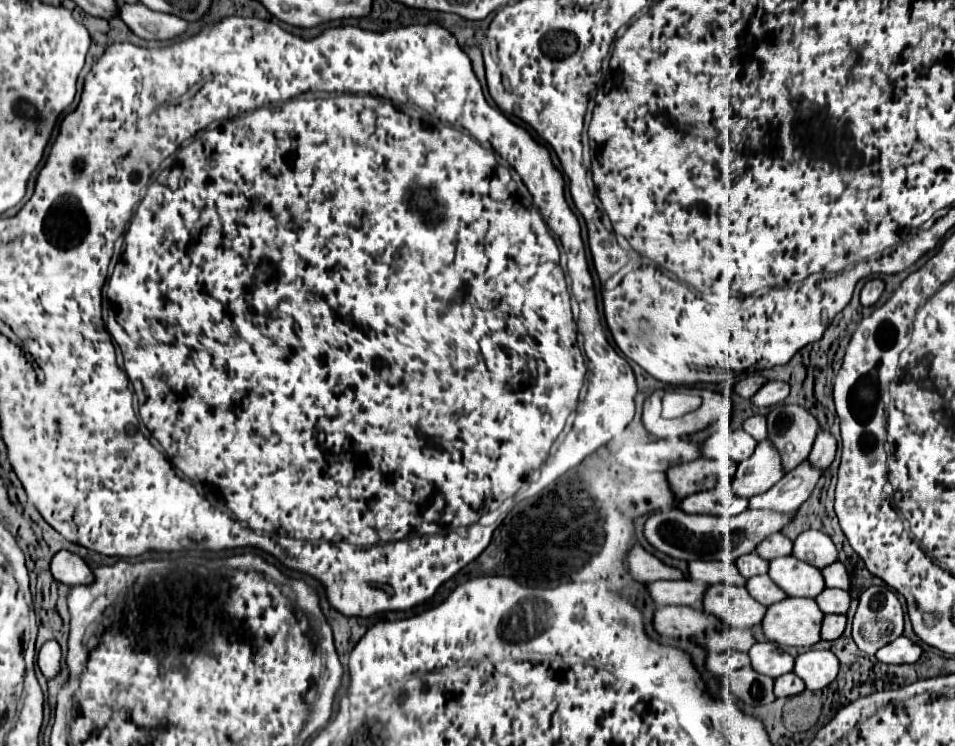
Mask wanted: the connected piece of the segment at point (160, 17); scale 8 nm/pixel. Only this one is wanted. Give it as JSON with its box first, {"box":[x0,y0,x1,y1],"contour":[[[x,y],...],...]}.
{"box":[118,3,186,41],"contour":[[[118,3],[118,17],[134,31],[138,37],[148,41],[166,41],[174,35],[180,35],[186,29],[182,17],[160,13],[148,9],[144,3]]]}

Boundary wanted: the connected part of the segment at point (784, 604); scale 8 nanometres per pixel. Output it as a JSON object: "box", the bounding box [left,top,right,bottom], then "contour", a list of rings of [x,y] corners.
{"box":[762,597,822,647],"contour":[[[786,597],[766,607],[762,631],[768,641],[788,647],[812,647],[820,641],[822,611],[814,599]]]}

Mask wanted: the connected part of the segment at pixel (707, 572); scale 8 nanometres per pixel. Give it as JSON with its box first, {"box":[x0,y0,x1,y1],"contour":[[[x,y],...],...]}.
{"box":[688,561,746,585],"contour":[[[690,561],[688,563],[690,579],[696,583],[732,583],[744,585],[746,579],[738,573],[736,565],[726,565],[722,561]]]}

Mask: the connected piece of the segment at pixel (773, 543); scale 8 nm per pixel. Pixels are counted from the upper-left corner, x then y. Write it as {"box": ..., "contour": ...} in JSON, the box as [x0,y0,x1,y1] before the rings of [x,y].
{"box":[754,533,792,561],"contour":[[[772,533],[768,535],[762,543],[758,543],[758,547],[754,549],[756,555],[760,555],[762,559],[770,561],[770,559],[776,559],[776,557],[782,557],[782,555],[790,555],[792,551],[792,541],[782,535],[782,533]]]}

